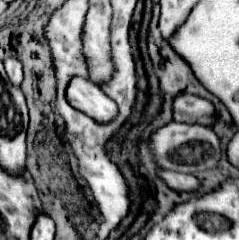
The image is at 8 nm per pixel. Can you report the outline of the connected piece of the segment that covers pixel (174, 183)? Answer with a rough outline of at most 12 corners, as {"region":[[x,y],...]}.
{"region":[[160,172],[174,190],[196,192],[202,180],[192,174]]}

